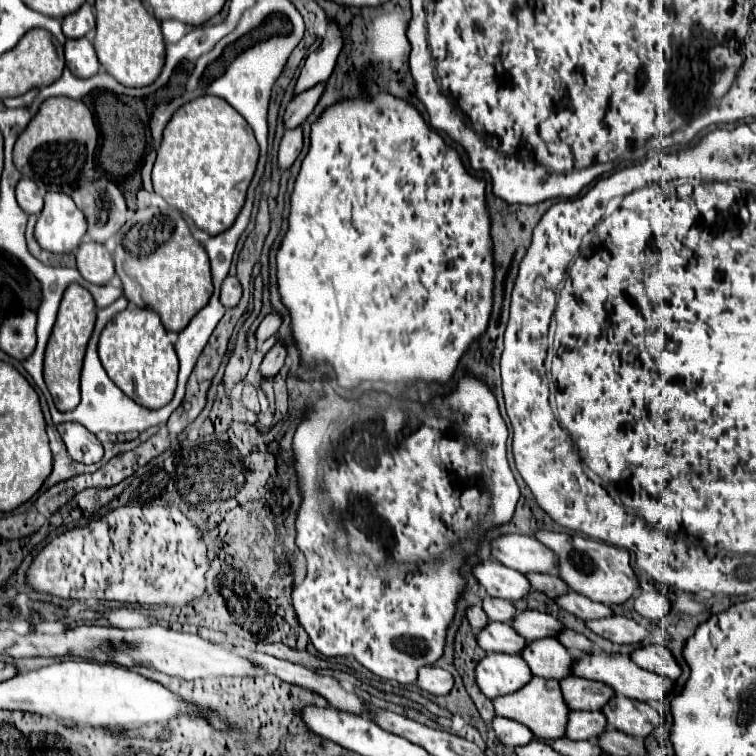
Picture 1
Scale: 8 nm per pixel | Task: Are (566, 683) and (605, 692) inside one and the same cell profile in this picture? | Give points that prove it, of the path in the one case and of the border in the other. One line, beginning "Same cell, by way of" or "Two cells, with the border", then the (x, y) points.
Same cell, by way of (589, 686)

